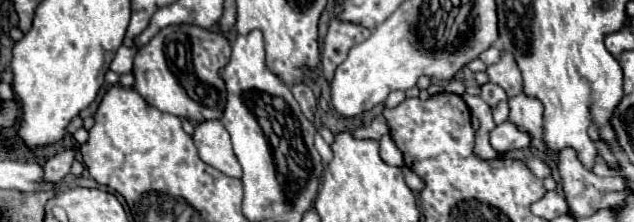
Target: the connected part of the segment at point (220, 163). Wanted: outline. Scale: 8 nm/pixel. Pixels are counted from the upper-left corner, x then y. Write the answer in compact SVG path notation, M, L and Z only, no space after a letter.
M204 121L196 127L194 135L194 145L198 149L200 159L218 169L220 173L228 175L228 177L242 177L242 169L240 163L232 151L232 143L230 143L230 135L224 129L224 125L220 121Z

